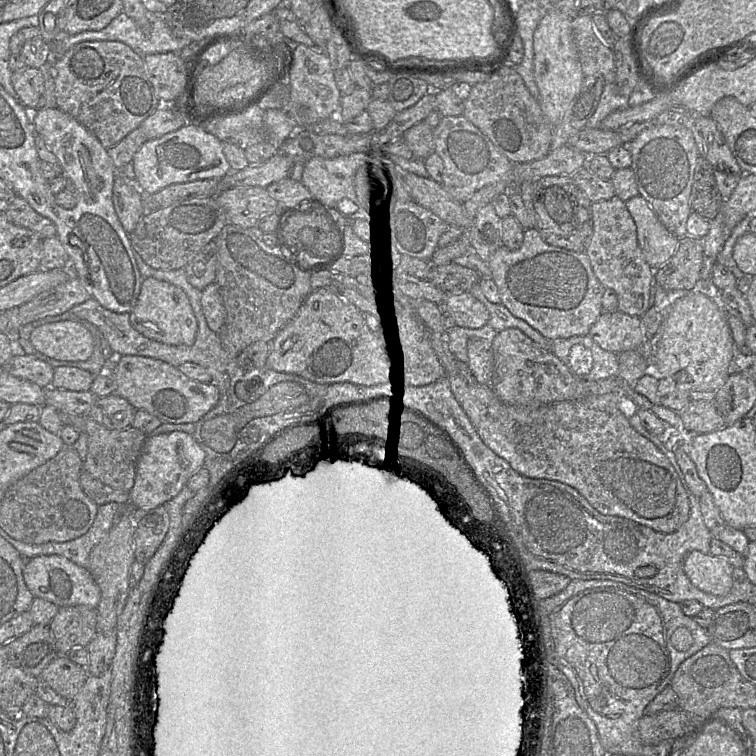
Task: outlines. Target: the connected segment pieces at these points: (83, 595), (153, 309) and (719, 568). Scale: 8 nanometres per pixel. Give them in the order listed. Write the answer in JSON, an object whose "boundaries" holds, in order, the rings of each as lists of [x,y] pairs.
{"boundaries":[[[[37,556],[26,560],[23,579],[30,592],[37,598],[48,600],[58,607],[85,606],[96,609],[101,600],[101,591],[88,569],[64,556]]],[[[152,277],[143,279],[137,304],[129,319],[139,333],[164,344],[191,346],[196,339],[197,319],[186,293],[173,284]]],[[[693,550],[684,559],[684,571],[692,584],[703,592],[722,596],[733,584],[733,566],[724,558]]]]}

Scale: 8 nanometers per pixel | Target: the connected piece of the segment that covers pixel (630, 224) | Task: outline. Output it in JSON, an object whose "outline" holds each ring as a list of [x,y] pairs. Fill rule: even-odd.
{"outline":[[[616,195],[591,205],[593,235],[585,250],[592,269],[605,288],[616,292],[617,310],[641,317],[650,308],[654,270],[646,262],[637,240],[635,222],[626,204]]]}

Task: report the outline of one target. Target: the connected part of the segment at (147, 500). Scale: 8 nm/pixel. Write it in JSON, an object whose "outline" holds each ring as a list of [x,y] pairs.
{"outline":[[[173,431],[155,436],[148,436],[136,463],[134,485],[129,491],[130,501],[127,505],[131,505],[133,508],[138,509],[153,509],[162,506],[165,502],[174,498],[186,485],[188,479],[204,466],[204,460],[205,452],[189,433]]]}

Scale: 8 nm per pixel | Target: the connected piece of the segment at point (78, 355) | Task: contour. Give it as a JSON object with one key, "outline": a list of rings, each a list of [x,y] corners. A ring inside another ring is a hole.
{"outline":[[[55,322],[42,325],[31,333],[31,344],[41,354],[58,361],[82,362],[93,354],[93,338],[82,325]]]}

